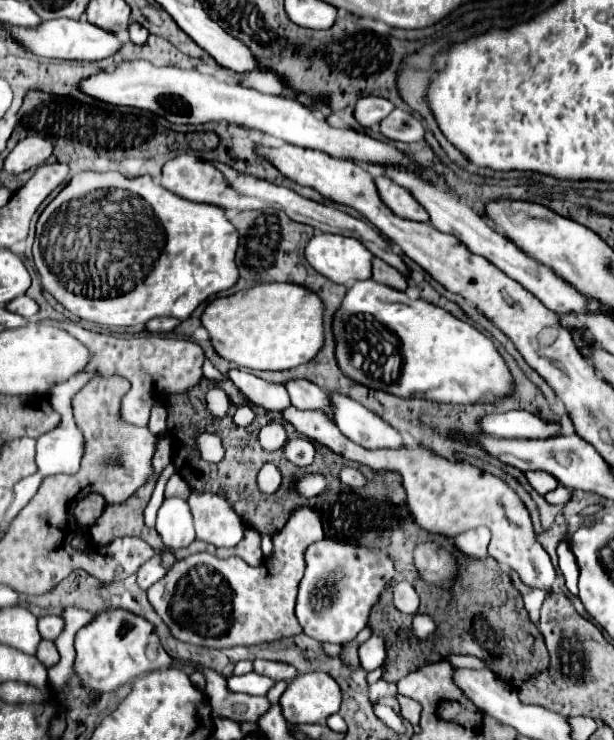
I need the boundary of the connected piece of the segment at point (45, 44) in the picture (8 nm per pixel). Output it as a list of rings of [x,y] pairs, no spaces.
[[[53,19],[43,23],[37,29],[25,29],[25,27],[13,27],[7,25],[11,29],[11,35],[25,45],[27,49],[31,49],[35,55],[41,57],[55,57],[55,59],[77,59],[77,61],[99,61],[105,57],[115,55],[121,49],[121,39],[113,33],[113,31],[105,31],[97,25],[91,25],[89,21],[73,21],[73,19]]]

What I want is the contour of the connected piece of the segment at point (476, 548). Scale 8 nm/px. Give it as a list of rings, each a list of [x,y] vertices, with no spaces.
[[[471,529],[467,533],[461,533],[453,539],[453,543],[457,545],[457,549],[461,549],[467,555],[473,557],[487,557],[487,543],[489,543],[489,529]]]

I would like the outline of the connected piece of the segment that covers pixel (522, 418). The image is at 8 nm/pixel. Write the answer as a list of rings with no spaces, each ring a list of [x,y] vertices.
[[[509,411],[503,415],[487,415],[479,421],[481,431],[503,439],[545,439],[559,431],[559,425],[545,423],[529,411]]]

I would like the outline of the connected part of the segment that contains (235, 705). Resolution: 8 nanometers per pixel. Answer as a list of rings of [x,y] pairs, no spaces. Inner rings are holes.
[[[197,666],[196,670],[205,677],[204,693],[211,705],[213,717],[229,717],[233,721],[257,721],[257,717],[269,709],[267,697],[247,695],[247,693],[233,693],[227,687],[225,677],[215,673],[212,669]]]

